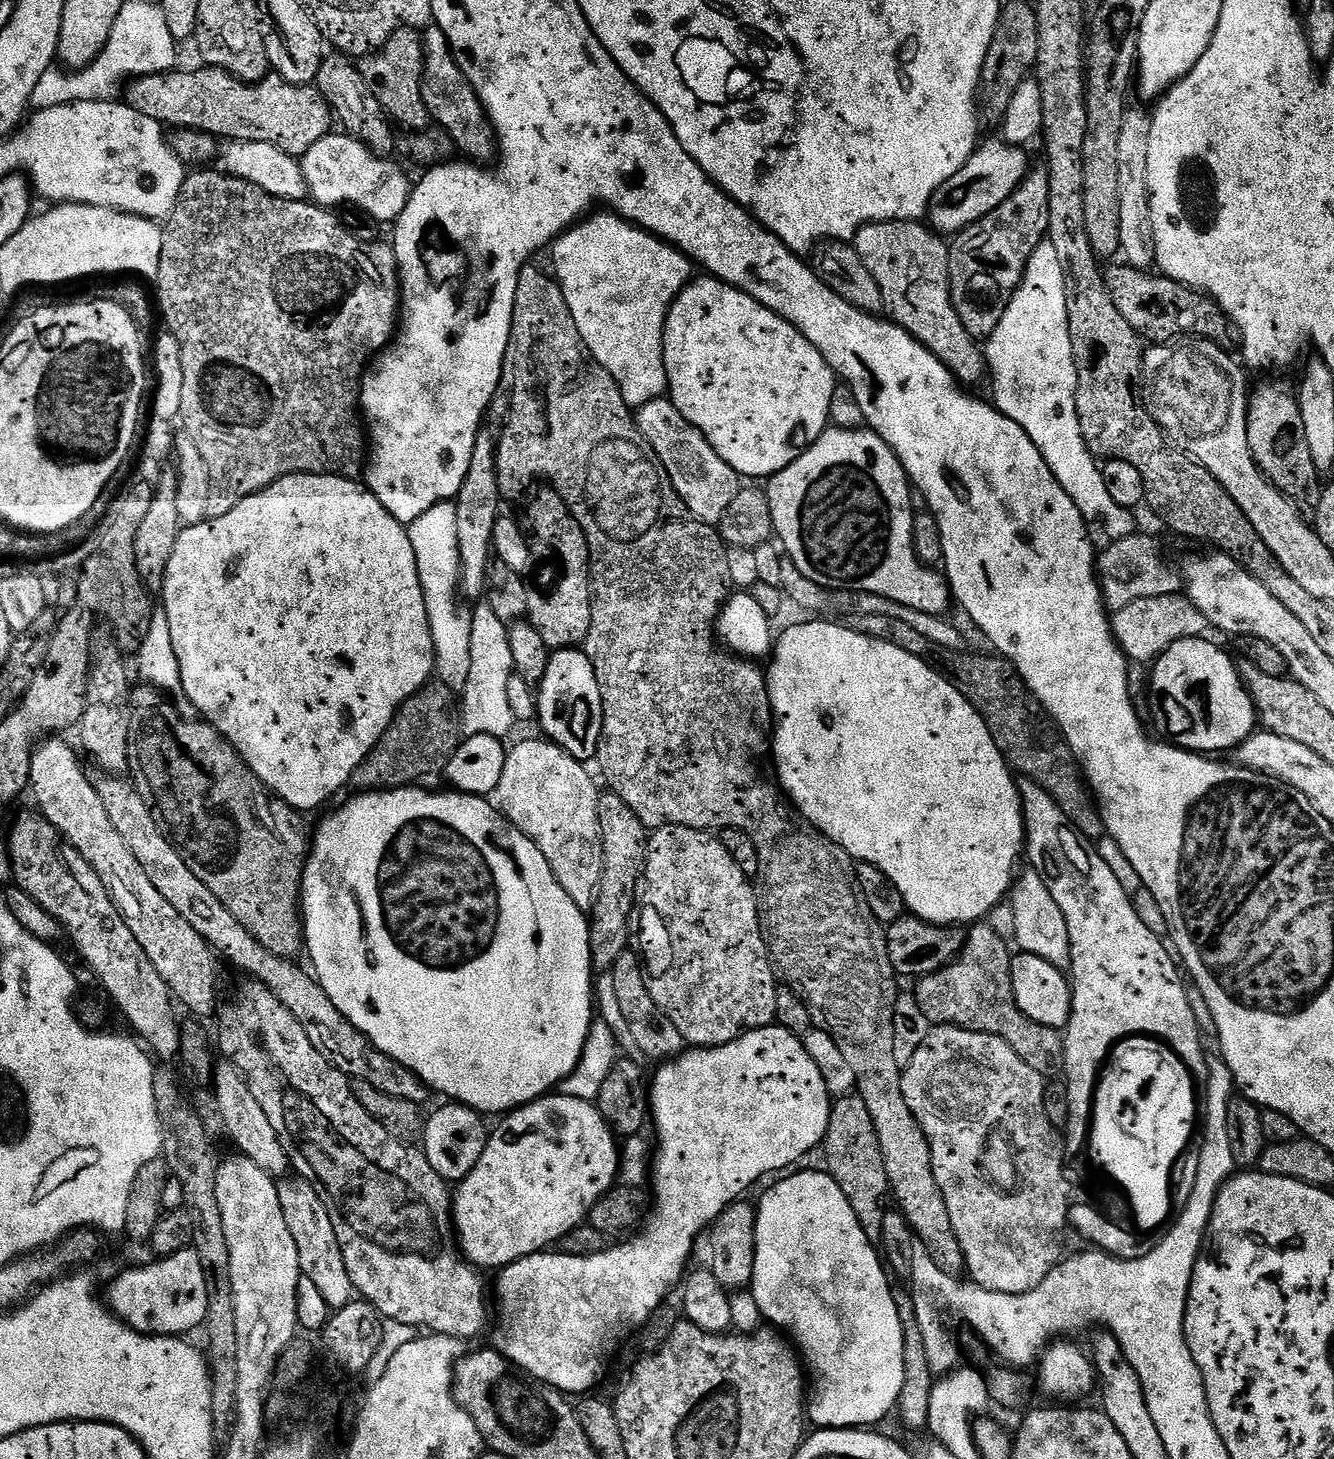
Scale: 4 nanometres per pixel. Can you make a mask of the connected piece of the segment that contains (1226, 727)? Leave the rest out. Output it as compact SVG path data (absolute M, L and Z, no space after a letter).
M1208 638L1171 644L1151 665L1148 696L1150 720L1156 723L1157 730L1161 732L1159 735L1165 741L1175 744L1177 748L1185 748L1188 752L1220 754L1216 752L1224 752L1227 748L1235 750L1258 728L1256 707L1240 678L1237 661L1232 661L1218 645L1211 644Z

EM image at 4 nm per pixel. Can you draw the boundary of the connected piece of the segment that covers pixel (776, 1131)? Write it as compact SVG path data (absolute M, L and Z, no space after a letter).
M769 1026L767 1028L756 1028L753 1032L745 1032L743 1036L739 1036L738 1039L732 1040L729 1044L723 1044L722 1046L718 1046L717 1048L698 1048L695 1046L689 1047L687 1050L680 1053L679 1056L671 1059L663 1061L659 1065L660 1068L656 1072L656 1077L651 1077L650 1080L650 1120L651 1123L654 1125L656 1123L656 1136L660 1139L660 1145L655 1145L654 1148L654 1163L651 1165L650 1172L650 1188L653 1188L656 1191L656 1205L651 1205L650 1211L647 1213L646 1219L643 1221L642 1227L633 1235L631 1238L625 1239L623 1242L616 1242L613 1246L605 1247L604 1251L599 1252L598 1254L590 1254L589 1256L564 1256L560 1252L555 1250L545 1250L543 1252L536 1252L533 1256L527 1256L526 1258L522 1258L521 1260L516 1260L512 1264L507 1264L504 1268L499 1269L498 1275L500 1276L496 1280L496 1292L494 1288L494 1312L500 1315L500 1325L496 1328L496 1333L493 1334L492 1340L494 1343L495 1351L501 1352L511 1364L517 1364L521 1368L522 1371L528 1372L535 1380L541 1380L544 1384L549 1384L551 1388L557 1388L560 1392L565 1394L573 1394L572 1392L584 1392L580 1394L588 1394L592 1387L595 1386L596 1383L599 1382L600 1379L604 1376L604 1367L608 1364L608 1359L611 1358L612 1355L615 1354L616 1351L620 1348L620 1343L623 1342L624 1339L627 1338L631 1332L636 1332L639 1330L640 1327L643 1326L644 1323L647 1322L648 1319L651 1318L652 1312L656 1312L660 1308L660 1303L663 1302L664 1299L668 1296L668 1291L671 1290L672 1287L679 1285L681 1281L685 1279L686 1276L686 1269L689 1267L688 1259L692 1256L692 1247L696 1244L696 1236L703 1237L705 1233L711 1229L713 1222L725 1212L727 1208L731 1204L737 1203L741 1199L740 1196L743 1194L747 1188L752 1188L755 1186L756 1183L759 1182L763 1176L768 1176L771 1172L780 1172L783 1173L785 1170L791 1169L793 1166L791 1164L796 1164L799 1162L800 1159L803 1158L807 1152L812 1152L821 1147L824 1142L824 1135L826 1134L826 1130L828 1129L828 1123L830 1122L830 1114L832 1113L832 1106L834 1103L833 1097L828 1095L828 1091L826 1090L826 1082L822 1082L822 1074L818 1074L818 1066L814 1066L814 1058L810 1058L810 1054L806 1054L806 1050L804 1049L804 1042L803 1039L797 1033L791 1032L790 1030L786 1030L785 1028L781 1028L779 1026Z

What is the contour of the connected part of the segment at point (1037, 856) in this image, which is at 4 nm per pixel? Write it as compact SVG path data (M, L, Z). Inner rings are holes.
M1024 778L1018 787L1024 815L1026 860L1032 863L1029 865L1040 875L1042 882L1046 882L1046 890L1050 890L1054 902L1058 902L1058 910L1062 910L1062 918L1066 918L1066 930L1070 930L1072 1016L1063 1033L1063 1071L1068 1072L1067 1079L1091 1082L1102 1066L1102 1046L1107 1046L1110 1037L1116 1036L1118 1030L1144 1028L1162 1030L1163 1036L1202 1036L1201 1026L1196 1025L1196 1012L1180 981L1181 969L1177 961L1163 949L1161 937L1150 934L1149 928L1138 918L1132 896L1122 890L1110 866L1102 862L1099 851L1088 849L1089 841L1073 828L1070 818L1041 784Z

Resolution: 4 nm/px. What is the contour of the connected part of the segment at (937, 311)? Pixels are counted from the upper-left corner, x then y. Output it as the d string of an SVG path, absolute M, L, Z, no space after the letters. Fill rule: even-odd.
M883 220L873 224L865 224L854 237L854 247L858 258L874 274L874 282L878 282L878 290L882 290L884 312L890 317L893 324L905 328L915 340L922 342L930 354L934 354L960 381L961 385L976 384L985 379L988 372L988 361L983 347L962 326L962 318L952 305L952 287L948 277L948 249L944 244L945 237L937 234L927 223L920 220Z

